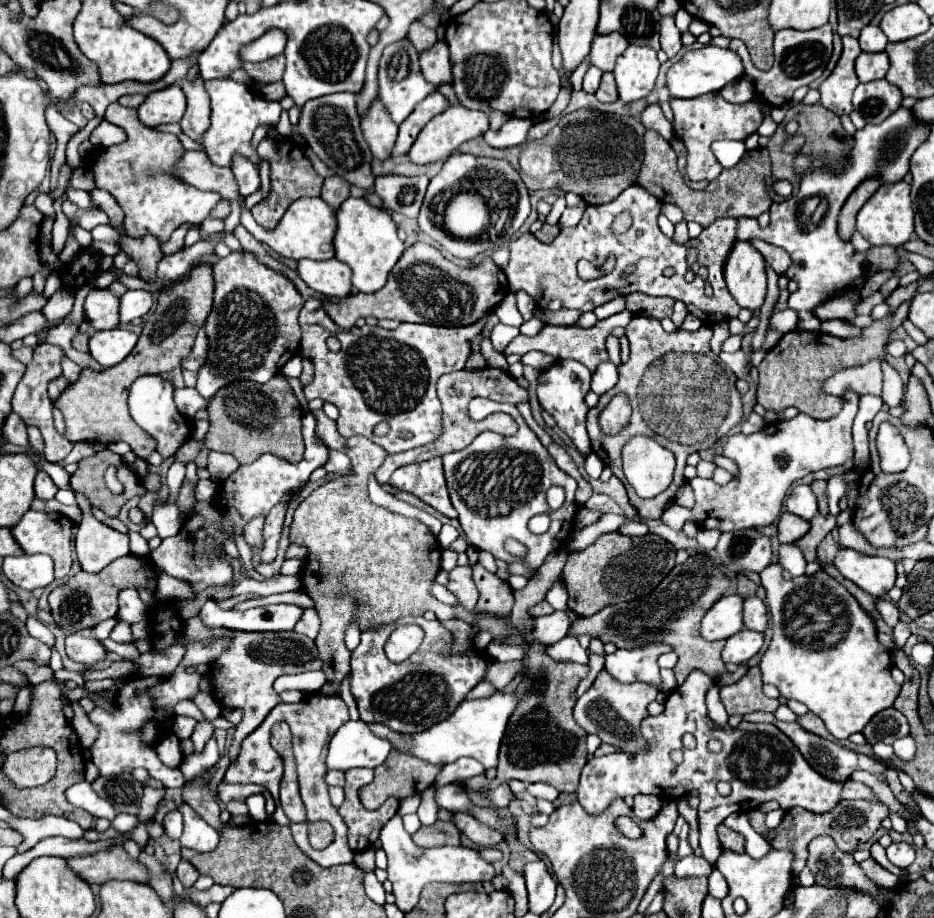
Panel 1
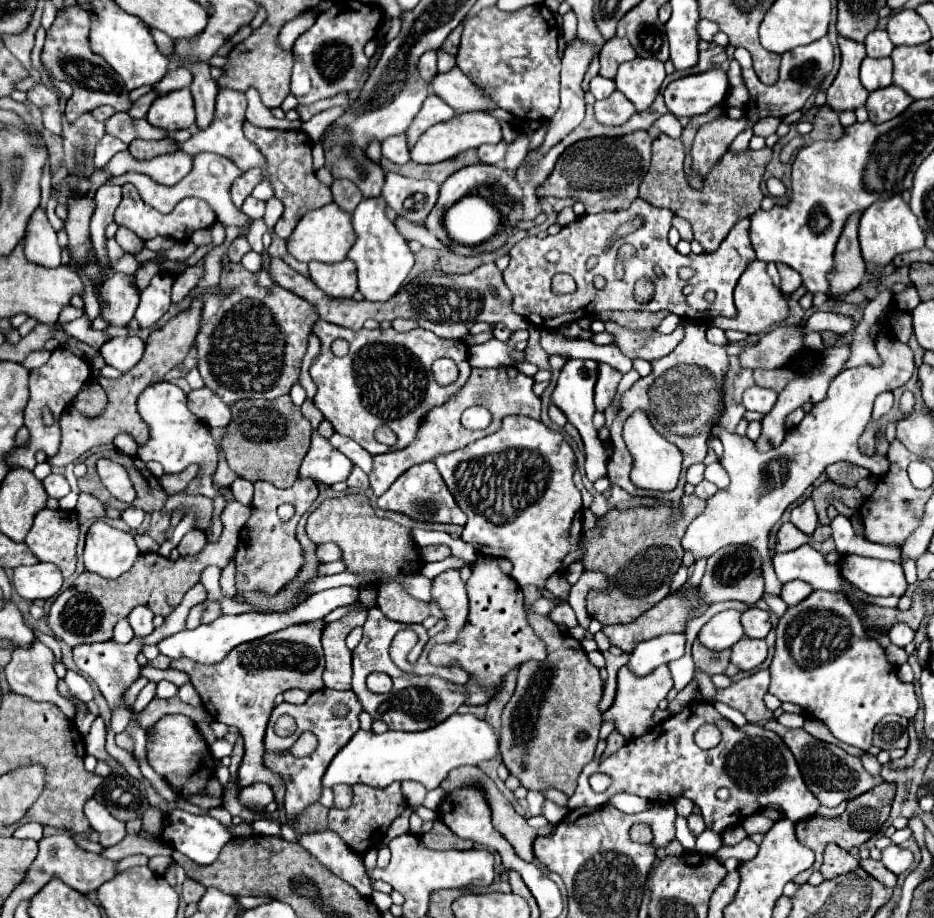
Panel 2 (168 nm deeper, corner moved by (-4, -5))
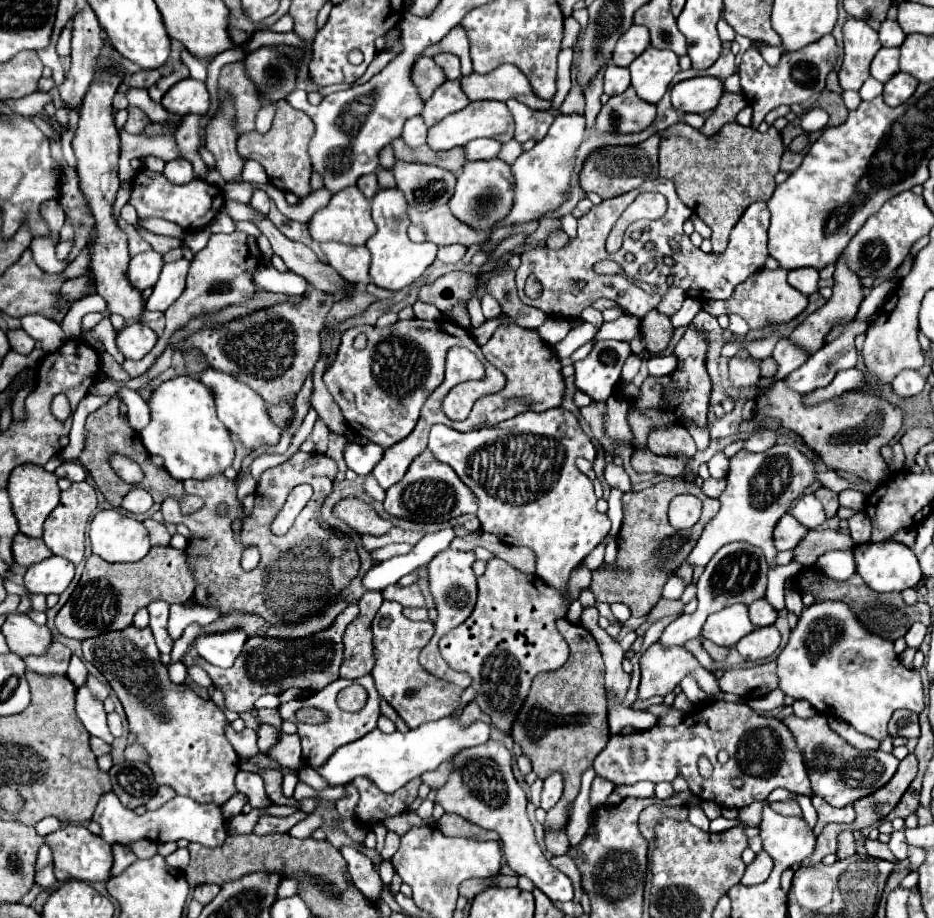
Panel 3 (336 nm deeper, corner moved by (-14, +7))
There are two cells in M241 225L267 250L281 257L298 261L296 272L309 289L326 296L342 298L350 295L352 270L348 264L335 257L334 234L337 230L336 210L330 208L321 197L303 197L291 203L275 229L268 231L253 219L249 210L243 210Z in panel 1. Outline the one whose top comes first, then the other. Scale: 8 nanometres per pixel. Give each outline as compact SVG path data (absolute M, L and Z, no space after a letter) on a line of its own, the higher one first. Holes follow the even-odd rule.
M303 197L291 203L284 216L280 218L275 229L268 231L253 219L249 210L243 210L241 225L251 233L257 241L265 245L267 250L279 254L281 257L317 261L329 260L335 257L334 234L337 230L336 210L330 208L321 197Z
M336 257L324 261L298 260L296 272L309 289L316 292L336 298L350 295L352 270Z

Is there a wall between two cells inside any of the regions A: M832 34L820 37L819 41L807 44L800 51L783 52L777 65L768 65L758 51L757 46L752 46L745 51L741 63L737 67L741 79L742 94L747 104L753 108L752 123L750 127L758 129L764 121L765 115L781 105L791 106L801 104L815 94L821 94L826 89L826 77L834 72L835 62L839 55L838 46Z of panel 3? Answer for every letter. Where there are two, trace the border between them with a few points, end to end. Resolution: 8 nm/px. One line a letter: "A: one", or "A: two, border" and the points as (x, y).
A: one

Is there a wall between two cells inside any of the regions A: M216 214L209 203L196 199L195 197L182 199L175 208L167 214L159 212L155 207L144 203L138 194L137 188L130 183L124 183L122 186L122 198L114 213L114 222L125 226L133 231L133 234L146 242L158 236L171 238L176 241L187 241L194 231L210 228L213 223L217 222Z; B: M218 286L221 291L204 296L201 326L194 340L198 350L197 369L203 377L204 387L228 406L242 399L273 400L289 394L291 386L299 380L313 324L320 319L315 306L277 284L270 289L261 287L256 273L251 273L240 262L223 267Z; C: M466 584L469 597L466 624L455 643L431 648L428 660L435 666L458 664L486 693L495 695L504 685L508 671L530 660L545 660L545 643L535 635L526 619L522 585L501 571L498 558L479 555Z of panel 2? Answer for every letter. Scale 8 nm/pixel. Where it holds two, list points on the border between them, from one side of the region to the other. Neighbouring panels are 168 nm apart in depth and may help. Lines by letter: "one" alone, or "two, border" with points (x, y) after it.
A: one
B: one
C: one

